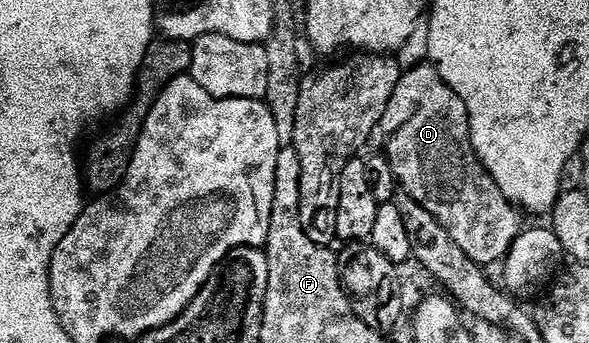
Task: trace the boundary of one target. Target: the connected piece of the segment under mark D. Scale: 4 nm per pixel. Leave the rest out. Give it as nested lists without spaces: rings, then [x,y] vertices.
[[[421,65],[411,70],[405,70],[400,77],[398,89],[394,89],[394,97],[384,114],[382,131],[388,134],[388,151],[386,158],[396,174],[397,184],[402,188],[407,198],[418,201],[426,213],[430,213],[454,237],[458,249],[470,257],[470,261],[481,265],[499,264],[508,254],[512,242],[520,236],[522,224],[521,212],[515,205],[509,203],[507,197],[498,189],[494,177],[482,165],[472,147],[472,134],[466,101],[442,81],[435,66]]]

